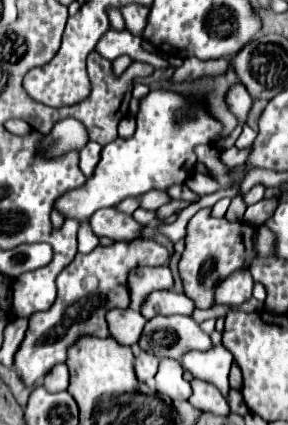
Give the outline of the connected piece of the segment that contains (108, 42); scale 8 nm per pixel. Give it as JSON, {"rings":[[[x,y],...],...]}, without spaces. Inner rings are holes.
{"rings":[[[108,30],[96,44],[96,50],[108,58],[108,60],[114,60],[118,58],[120,54],[128,54],[132,60],[140,60],[140,62],[148,62],[152,64],[154,68],[168,68],[168,60],[156,56],[156,54],[150,54],[146,50],[142,50],[142,38],[130,34],[128,30],[122,30],[122,32],[116,32],[116,30]]]}

